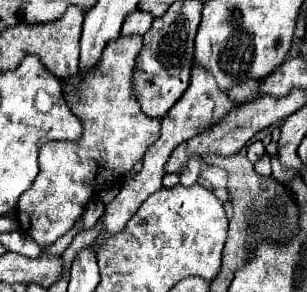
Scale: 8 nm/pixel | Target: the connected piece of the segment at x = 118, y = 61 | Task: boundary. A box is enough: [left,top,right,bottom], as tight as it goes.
[18,35,160,247]

